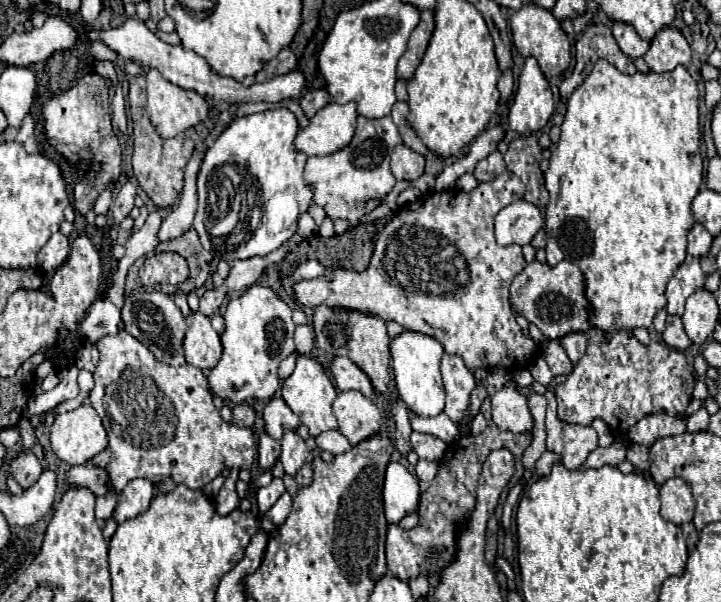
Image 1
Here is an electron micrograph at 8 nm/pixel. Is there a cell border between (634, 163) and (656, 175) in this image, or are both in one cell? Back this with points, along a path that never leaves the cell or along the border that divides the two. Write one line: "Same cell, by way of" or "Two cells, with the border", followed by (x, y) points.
Same cell, by way of (644, 171)

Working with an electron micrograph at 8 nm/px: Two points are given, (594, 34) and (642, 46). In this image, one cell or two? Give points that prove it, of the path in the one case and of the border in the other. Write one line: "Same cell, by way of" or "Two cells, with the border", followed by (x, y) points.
Two cells, with the border (610, 24), (612, 34), (620, 50), (633, 60)

